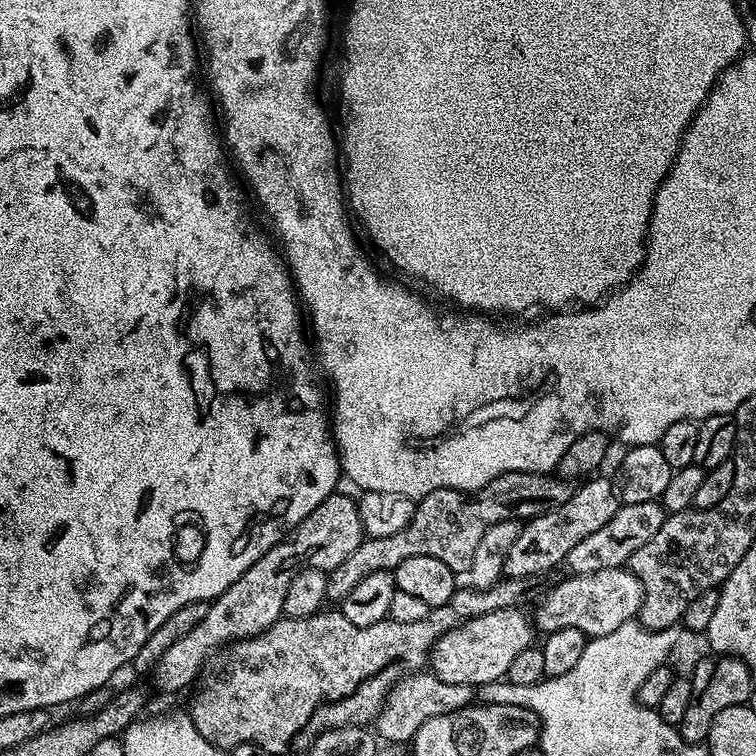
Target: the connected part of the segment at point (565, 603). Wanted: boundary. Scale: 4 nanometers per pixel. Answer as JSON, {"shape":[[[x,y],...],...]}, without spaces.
{"shape":[[[627,567],[611,568],[610,570],[594,570],[594,574],[582,574],[581,576],[569,575],[568,580],[561,582],[557,588],[548,592],[548,597],[537,606],[534,611],[534,624],[541,633],[547,634],[554,630],[573,628],[582,630],[588,637],[610,634],[610,630],[618,630],[627,620],[636,620],[642,606],[642,582]]]}

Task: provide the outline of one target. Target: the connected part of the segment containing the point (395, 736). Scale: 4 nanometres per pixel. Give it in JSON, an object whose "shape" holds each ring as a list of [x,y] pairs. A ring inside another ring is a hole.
{"shape":[[[430,670],[414,672],[392,687],[388,701],[376,715],[375,735],[381,741],[389,740],[392,744],[407,745],[414,738],[414,734],[418,734],[418,726],[422,726],[430,718],[438,718],[438,714],[450,714],[454,710],[469,707],[473,700],[474,688],[471,684],[442,682],[442,678],[438,678]]]}

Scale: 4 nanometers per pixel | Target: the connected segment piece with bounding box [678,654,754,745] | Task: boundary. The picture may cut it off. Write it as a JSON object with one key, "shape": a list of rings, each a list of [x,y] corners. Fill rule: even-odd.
{"shape":[[[707,654],[696,664],[690,673],[692,689],[690,690],[690,706],[686,706],[686,714],[682,714],[682,722],[678,726],[680,737],[687,744],[703,745],[710,734],[710,726],[714,726],[714,718],[719,712],[730,706],[748,704],[752,696],[754,677],[750,674],[748,664],[736,656],[723,654]]]}

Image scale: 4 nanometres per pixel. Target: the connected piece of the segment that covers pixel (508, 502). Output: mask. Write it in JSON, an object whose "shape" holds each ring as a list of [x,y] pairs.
{"shape":[[[546,472],[502,474],[473,492],[449,488],[434,490],[416,501],[414,514],[402,530],[385,536],[368,536],[360,543],[358,550],[354,550],[354,554],[349,554],[339,566],[334,566],[327,573],[328,600],[344,600],[346,594],[362,582],[362,578],[367,578],[369,574],[392,572],[406,558],[415,556],[438,558],[438,562],[446,562],[452,572],[463,574],[468,571],[482,534],[486,534],[494,522],[527,522],[533,516],[541,516],[562,506],[562,502],[570,502],[573,491],[573,481]]]}

